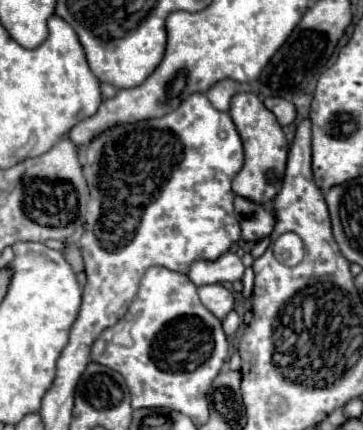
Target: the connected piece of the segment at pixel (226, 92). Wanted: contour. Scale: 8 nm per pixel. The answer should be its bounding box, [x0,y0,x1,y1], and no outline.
[207,80,237,112]

